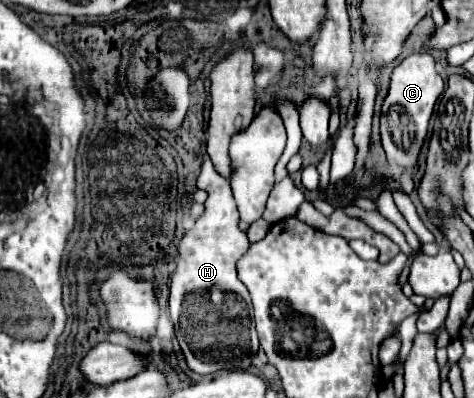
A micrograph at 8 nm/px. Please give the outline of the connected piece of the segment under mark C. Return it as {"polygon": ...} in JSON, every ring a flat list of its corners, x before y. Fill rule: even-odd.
{"polygon":[[413,53,393,69,389,91,381,107,381,143,387,153,387,159,407,169,415,165,423,139,427,135,435,101,441,93,443,93,443,79,441,75,437,75,433,55]]}

